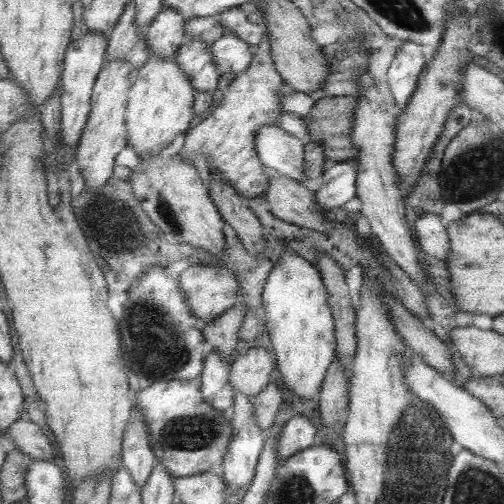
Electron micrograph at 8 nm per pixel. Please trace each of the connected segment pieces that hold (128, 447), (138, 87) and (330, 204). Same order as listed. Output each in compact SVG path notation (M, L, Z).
M134 403L130 420L121 438L121 458L122 467L128 470L134 480L133 484L140 489L156 460L149 448L146 425Z
M150 56L143 66L128 74L130 87L125 113L125 143L135 154L160 154L174 149L188 131L189 120L207 110L211 95L194 92L184 72L177 66L174 57L158 58Z
M341 161L326 164L322 172L321 185L314 191L318 207L325 213L340 213L342 204L356 196L356 174L356 163Z

